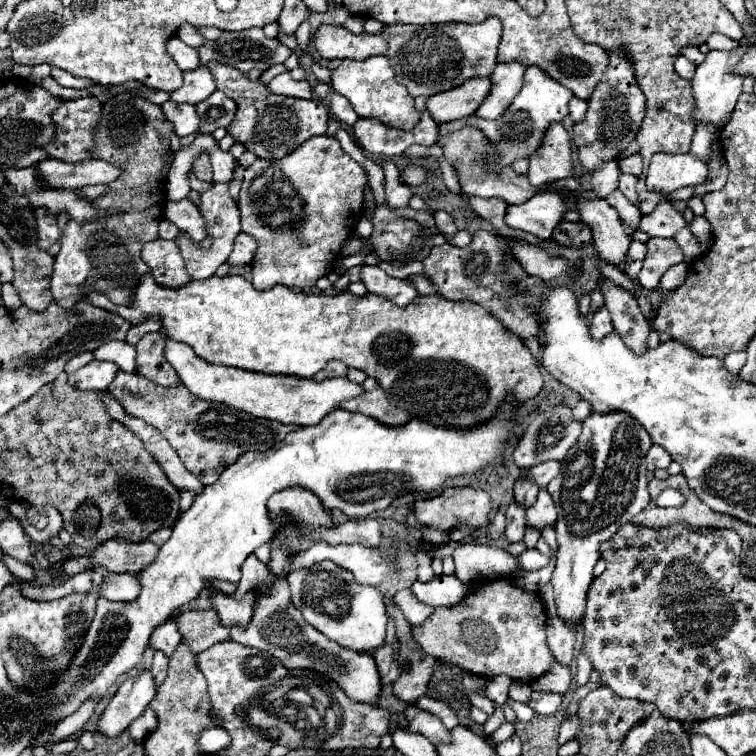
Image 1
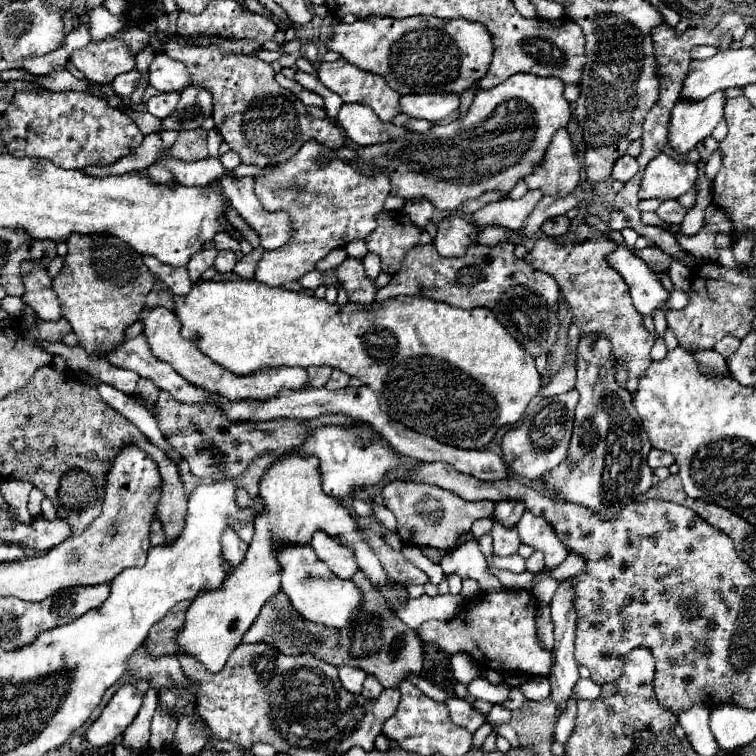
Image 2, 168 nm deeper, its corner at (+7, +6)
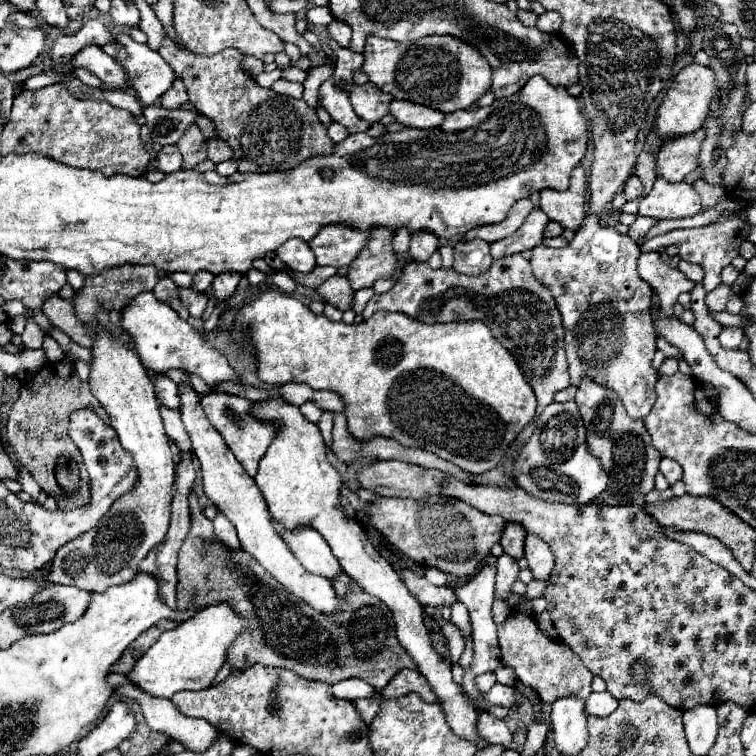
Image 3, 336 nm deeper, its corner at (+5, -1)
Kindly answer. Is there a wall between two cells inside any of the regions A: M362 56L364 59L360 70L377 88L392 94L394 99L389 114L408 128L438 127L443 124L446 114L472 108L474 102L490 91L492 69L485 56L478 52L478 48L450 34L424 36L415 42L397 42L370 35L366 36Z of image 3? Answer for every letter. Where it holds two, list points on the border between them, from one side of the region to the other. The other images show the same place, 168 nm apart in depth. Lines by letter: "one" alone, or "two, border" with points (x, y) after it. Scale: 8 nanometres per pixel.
A: two, border (393, 99), (428, 105), (431, 108), (439, 109), (445, 114)

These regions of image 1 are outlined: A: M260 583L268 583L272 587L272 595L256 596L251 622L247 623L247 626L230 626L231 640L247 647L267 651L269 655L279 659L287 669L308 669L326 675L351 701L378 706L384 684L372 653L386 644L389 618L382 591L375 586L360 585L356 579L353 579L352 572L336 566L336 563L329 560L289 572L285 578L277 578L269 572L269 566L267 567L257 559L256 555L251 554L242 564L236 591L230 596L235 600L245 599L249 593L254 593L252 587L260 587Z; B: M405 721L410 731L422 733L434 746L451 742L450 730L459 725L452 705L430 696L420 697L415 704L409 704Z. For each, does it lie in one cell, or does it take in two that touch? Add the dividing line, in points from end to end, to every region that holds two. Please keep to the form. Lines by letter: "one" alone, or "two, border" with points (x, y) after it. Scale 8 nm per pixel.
A: two, border (285, 577), (291, 602), (308, 622), (341, 646), (346, 646), (358, 652), (371, 653)
B: two, border (415, 703), (420, 709), (435, 715), (449, 730)

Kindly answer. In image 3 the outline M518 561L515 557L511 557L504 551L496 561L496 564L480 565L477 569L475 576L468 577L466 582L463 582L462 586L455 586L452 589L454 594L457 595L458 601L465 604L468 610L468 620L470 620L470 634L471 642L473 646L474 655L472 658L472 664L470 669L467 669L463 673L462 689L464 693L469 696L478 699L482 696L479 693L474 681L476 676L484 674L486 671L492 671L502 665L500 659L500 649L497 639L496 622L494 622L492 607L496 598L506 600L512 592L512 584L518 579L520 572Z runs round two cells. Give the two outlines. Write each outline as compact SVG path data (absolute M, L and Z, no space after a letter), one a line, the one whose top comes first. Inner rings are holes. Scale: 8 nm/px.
M504 551L496 561L497 575L494 587L494 595L498 599L506 600L512 592L512 584L518 579L520 572L518 561Z
M482 564L480 565L480 568L477 569L475 576L468 577L466 582L463 582L462 586L455 586L455 588L452 589L454 594L457 595L458 601L465 604L465 607L468 610L468 620L470 620L471 625L470 634L474 655L470 669L465 670L463 673L462 689L464 693L469 694L469 696L474 697L474 699L478 699L478 697L482 696L482 693L478 692L474 684L475 677L484 674L486 671L497 669L498 666L502 665L496 635L496 622L494 622L492 613L492 607L497 598L494 595L496 575L496 564Z

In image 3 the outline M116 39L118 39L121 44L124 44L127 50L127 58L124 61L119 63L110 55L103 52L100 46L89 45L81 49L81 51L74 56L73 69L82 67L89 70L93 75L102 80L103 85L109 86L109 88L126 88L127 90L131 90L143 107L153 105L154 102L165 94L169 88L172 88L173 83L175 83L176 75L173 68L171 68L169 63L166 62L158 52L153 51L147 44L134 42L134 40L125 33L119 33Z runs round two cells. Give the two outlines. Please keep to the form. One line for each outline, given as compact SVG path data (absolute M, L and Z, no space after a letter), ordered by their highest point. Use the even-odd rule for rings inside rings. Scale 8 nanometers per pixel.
M119 33L116 39L124 44L127 50L127 58L120 64L129 74L131 91L143 107L153 105L175 83L173 68L147 44L134 42L125 33Z
M89 45L81 49L73 58L73 69L82 67L89 70L109 88L131 90L129 74L125 67L101 49L96 45Z

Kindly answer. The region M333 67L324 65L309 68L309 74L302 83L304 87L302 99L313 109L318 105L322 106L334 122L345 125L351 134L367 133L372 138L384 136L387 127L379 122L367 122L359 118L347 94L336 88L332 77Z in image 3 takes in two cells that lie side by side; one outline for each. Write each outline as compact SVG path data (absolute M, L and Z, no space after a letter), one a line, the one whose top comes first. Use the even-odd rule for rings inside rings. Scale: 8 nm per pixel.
M324 65L318 66L318 68L309 68L309 74L307 74L305 81L302 83L304 87L302 99L306 100L306 103L311 108L316 109L318 107L320 98L319 87L325 80L332 77L334 72L333 67L333 65Z
M333 77L321 84L319 95L319 105L327 110L334 122L345 125L351 134L367 133L367 135L375 138L387 133L387 127L383 124L367 122L357 116L347 94L336 88Z

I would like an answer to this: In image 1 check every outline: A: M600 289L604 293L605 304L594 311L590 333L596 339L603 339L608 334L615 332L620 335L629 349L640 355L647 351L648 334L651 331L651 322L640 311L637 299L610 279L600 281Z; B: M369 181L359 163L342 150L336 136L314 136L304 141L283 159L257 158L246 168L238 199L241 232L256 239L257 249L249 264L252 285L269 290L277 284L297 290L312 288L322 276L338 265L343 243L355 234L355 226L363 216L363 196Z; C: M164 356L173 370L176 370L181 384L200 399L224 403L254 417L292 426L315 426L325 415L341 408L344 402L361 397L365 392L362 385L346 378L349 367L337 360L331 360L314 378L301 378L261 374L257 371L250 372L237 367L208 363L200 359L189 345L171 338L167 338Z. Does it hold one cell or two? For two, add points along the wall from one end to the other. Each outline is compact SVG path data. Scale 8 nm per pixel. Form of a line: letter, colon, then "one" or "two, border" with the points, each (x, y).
A: two, border (605, 304), (610, 318), (614, 331)
B: one
C: two, border (345, 376), (322, 379), (314, 378)

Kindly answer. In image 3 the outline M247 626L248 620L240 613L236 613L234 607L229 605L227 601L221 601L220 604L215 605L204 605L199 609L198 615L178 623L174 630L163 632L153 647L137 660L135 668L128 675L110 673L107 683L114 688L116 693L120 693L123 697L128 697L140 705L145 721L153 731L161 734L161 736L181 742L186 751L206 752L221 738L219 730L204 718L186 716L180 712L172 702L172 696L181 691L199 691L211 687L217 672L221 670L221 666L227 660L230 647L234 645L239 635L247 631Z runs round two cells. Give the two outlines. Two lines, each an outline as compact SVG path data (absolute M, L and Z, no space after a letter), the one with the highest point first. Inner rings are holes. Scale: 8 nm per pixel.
M227 601L204 605L198 615L178 623L174 630L163 632L153 647L137 660L135 668L128 674L129 679L152 696L169 699L177 692L209 688L225 664L230 647L239 635L247 631L247 626L248 620L236 613Z
M110 673L107 683L114 688L116 693L120 693L123 697L128 697L140 705L145 721L153 731L161 734L161 736L181 742L186 751L196 753L206 752L209 747L212 747L214 743L218 743L218 740L221 738L219 730L213 724L210 724L208 720L201 717L186 716L186 714L178 710L172 699L152 696L149 692L136 687L127 674Z

